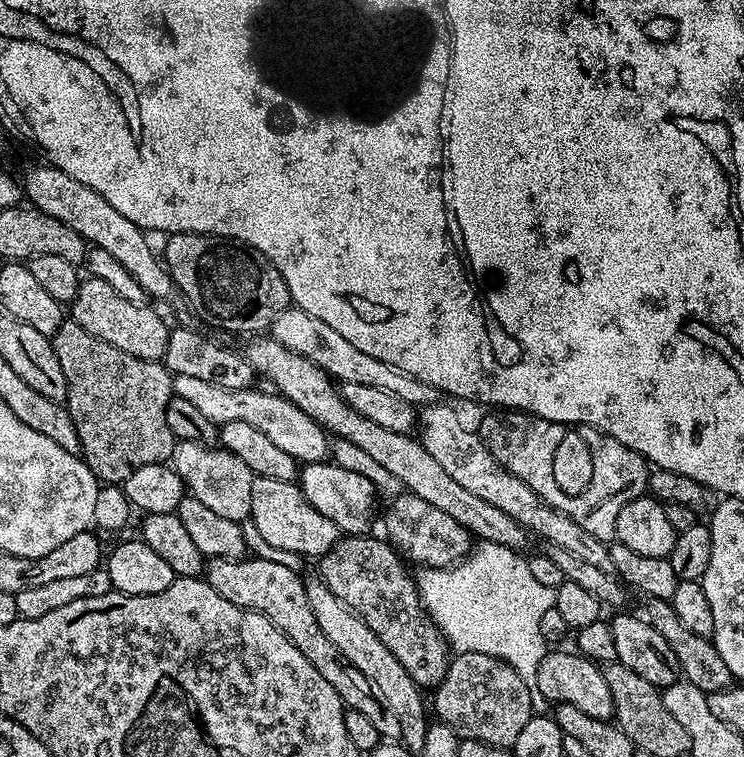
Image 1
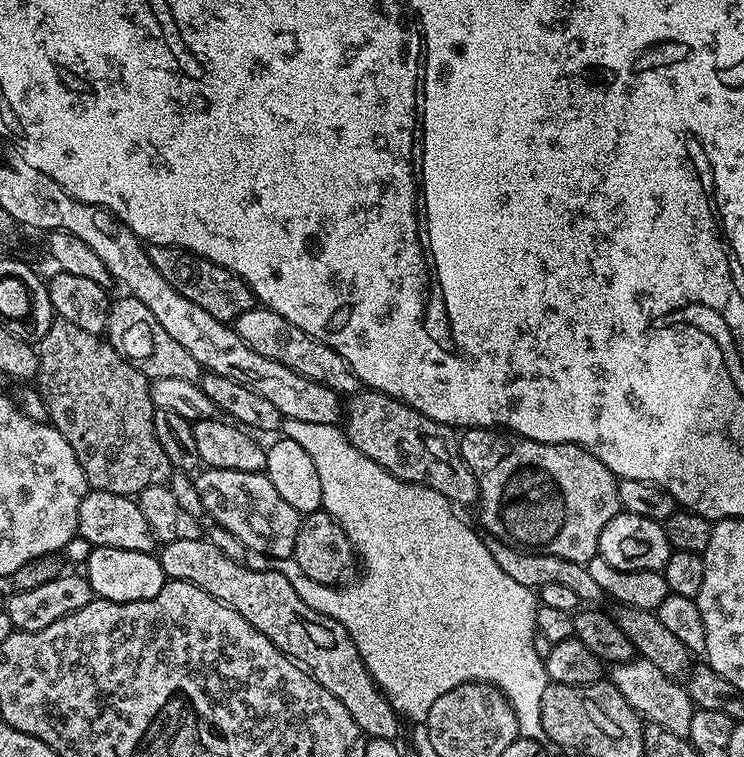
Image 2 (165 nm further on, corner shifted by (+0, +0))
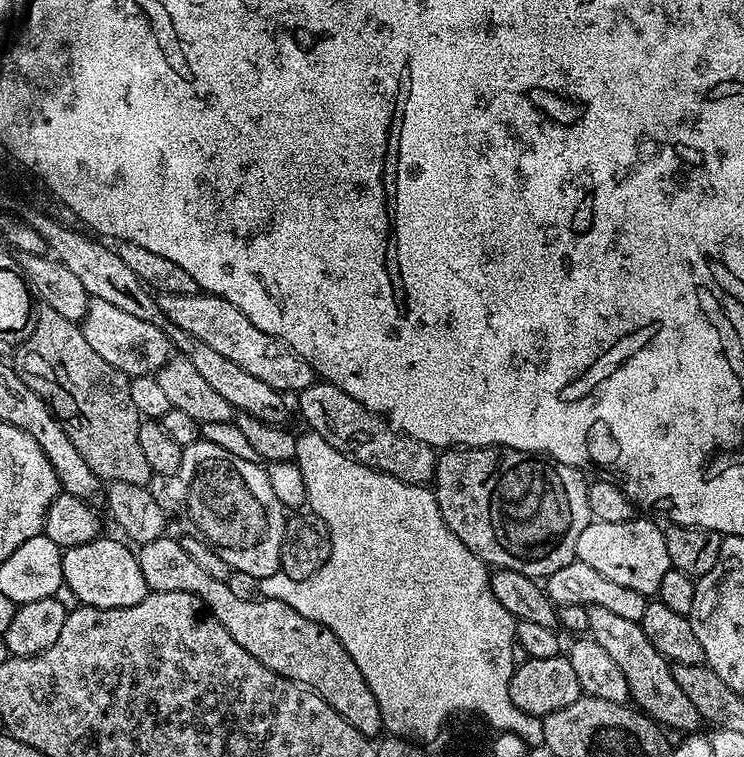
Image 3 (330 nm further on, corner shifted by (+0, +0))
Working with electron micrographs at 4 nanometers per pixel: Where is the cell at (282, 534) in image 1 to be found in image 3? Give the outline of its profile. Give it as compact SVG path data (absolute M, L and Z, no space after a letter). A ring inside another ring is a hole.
M204 438L183 445L183 450L182 466L170 478L170 500L184 507L196 527L195 535L207 542L231 571L245 572L256 581L280 571L286 509L270 486L267 467Z

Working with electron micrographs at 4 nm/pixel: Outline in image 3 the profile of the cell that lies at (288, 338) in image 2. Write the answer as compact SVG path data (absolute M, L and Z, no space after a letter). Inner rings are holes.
M197 294L195 296L166 296L159 297L160 309L164 311L165 320L174 322L186 334L194 334L194 338L202 338L206 346L218 350L230 362L238 362L246 374L254 374L254 378L262 378L266 386L270 386L281 394L299 394L314 383L314 373L310 362L306 362L290 346L286 346L278 338L258 330L238 306L226 302L221 296Z

